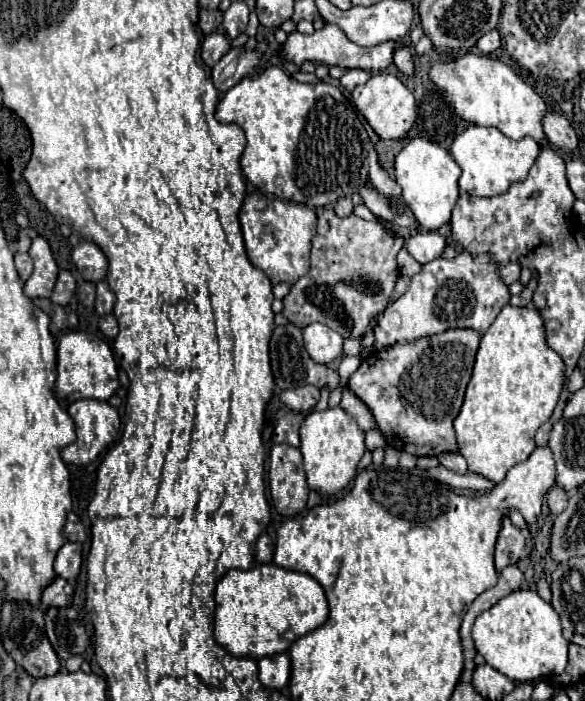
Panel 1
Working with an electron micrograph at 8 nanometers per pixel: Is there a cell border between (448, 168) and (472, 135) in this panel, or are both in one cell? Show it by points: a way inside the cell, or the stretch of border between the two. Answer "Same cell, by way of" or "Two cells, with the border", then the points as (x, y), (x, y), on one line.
Two cells, with the border (449, 150), (452, 154), (452, 157), (454, 157), (456, 163), (458, 163), (460, 169), (462, 170), (461, 177), (458, 181), (459, 192)

